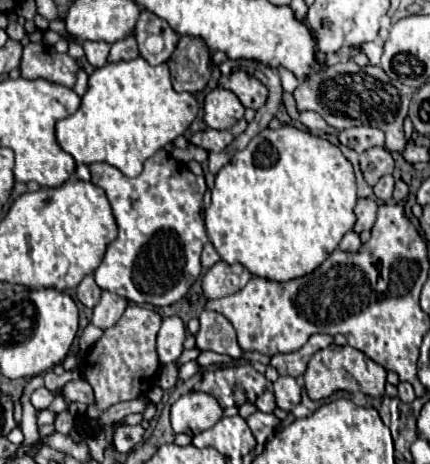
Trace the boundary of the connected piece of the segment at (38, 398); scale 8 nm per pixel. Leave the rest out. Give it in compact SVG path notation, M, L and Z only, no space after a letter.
M41 387L41 389L37 389L37 391L31 393L31 405L33 405L35 409L47 409L53 399L55 399L55 393L47 391L45 387Z

